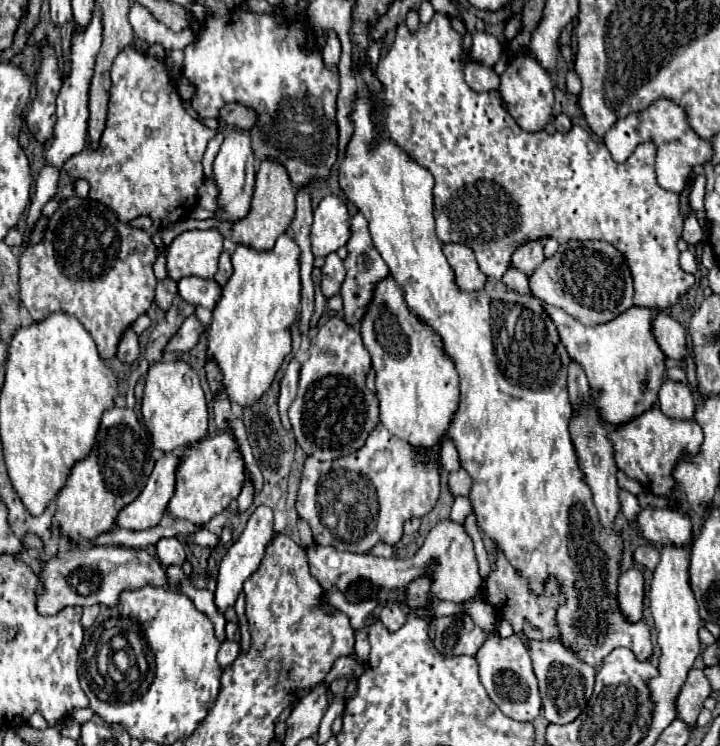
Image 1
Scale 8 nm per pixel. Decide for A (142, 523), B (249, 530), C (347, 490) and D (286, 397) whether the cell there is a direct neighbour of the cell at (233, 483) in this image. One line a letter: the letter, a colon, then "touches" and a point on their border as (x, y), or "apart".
A: touches (174, 485)
B: apart
C: apart
D: apart

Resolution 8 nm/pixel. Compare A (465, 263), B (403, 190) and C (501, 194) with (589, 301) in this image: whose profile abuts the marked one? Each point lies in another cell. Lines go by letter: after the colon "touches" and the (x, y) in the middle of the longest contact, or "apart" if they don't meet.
A: apart
B: touches (538, 298)
C: touches (618, 250)

